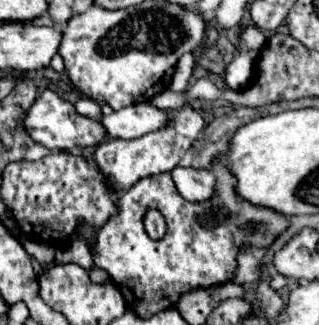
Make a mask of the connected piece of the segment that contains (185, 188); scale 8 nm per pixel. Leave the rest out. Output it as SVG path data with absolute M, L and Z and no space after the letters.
M175 168L171 174L179 194L189 202L203 202L215 196L215 176L209 170Z

